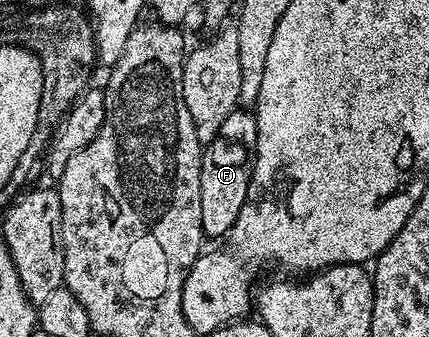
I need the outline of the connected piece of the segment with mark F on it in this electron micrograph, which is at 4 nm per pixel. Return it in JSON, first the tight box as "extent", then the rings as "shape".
{"extent":[201,110,257,237],"shape":[[[236,110],[221,122],[221,130],[203,149],[201,162],[201,226],[204,237],[226,237],[245,206],[257,158],[257,122],[247,110]]]}

